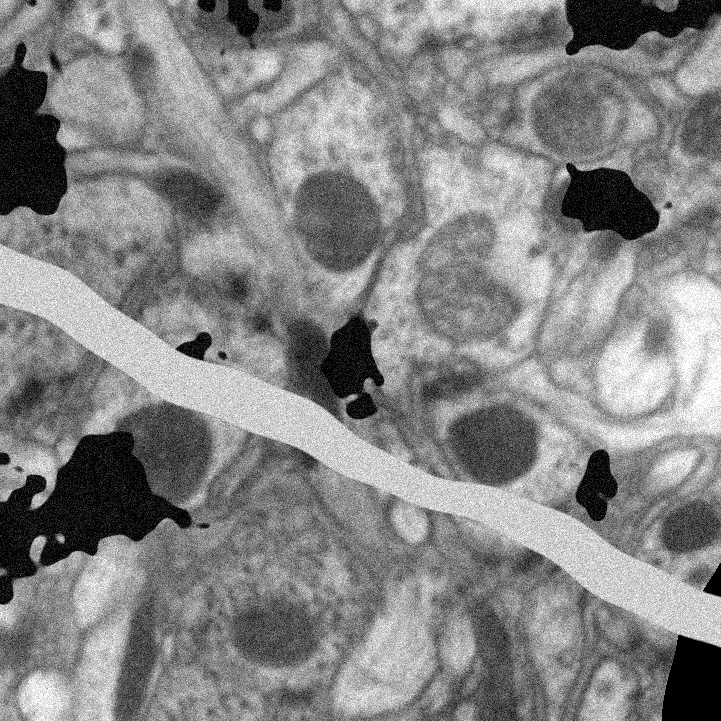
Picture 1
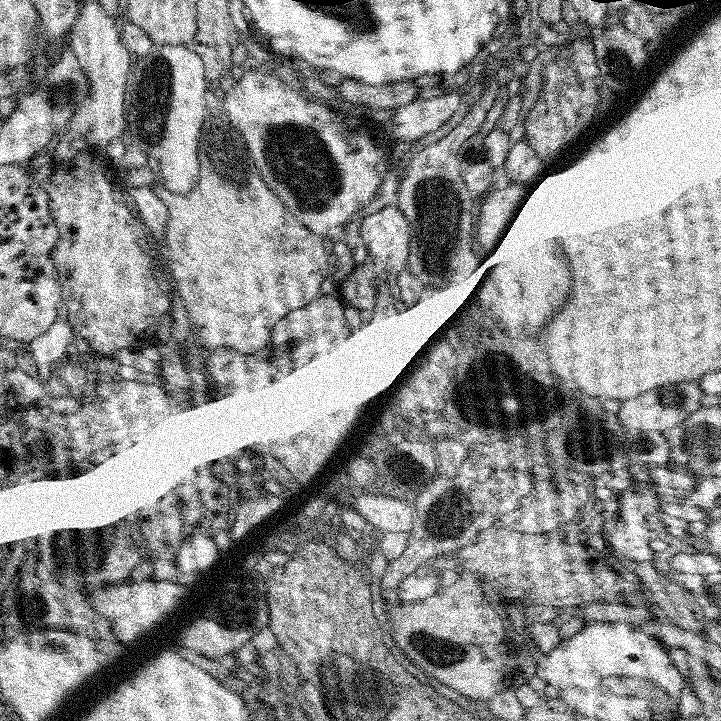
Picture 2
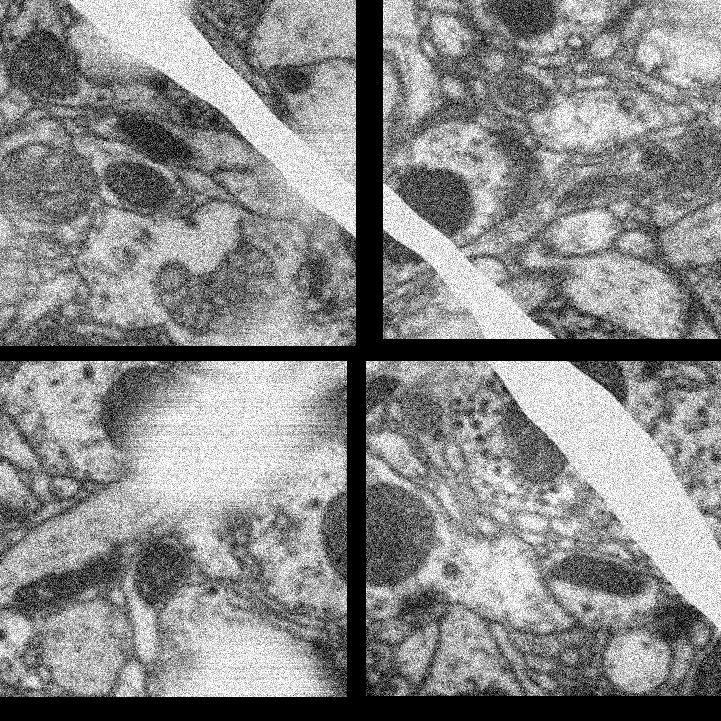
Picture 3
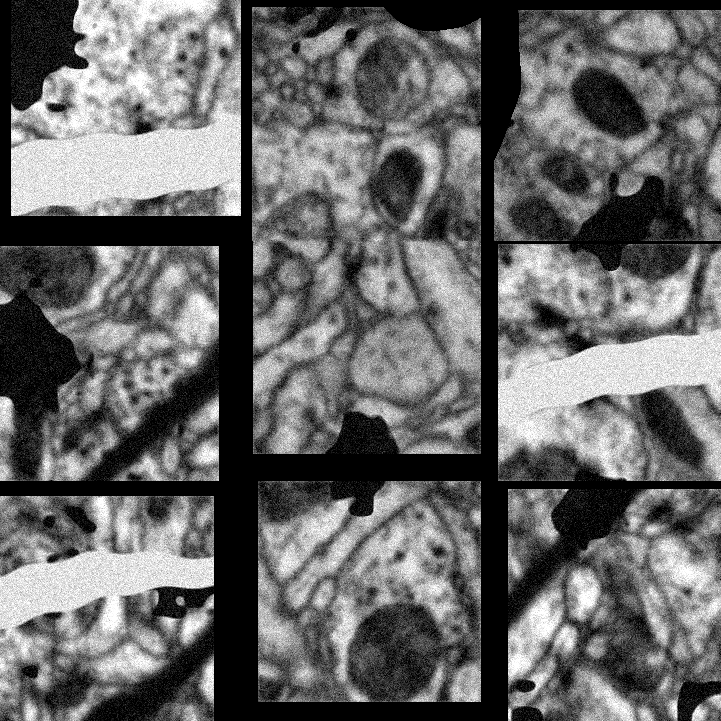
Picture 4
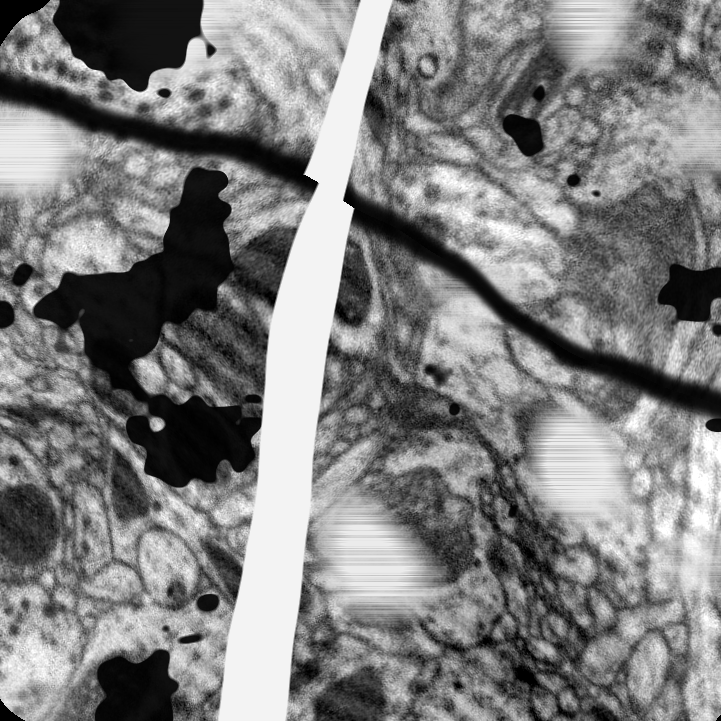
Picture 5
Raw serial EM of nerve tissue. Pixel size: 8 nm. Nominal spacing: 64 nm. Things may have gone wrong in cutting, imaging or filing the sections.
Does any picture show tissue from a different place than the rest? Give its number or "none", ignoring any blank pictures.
2

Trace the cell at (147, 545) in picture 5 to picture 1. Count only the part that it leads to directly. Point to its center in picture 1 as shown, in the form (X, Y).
(634, 371)

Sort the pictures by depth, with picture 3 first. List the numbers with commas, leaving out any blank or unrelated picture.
3, 1, 4, 5

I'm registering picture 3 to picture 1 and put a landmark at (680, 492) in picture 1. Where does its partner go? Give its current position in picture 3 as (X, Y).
(482, 25)

